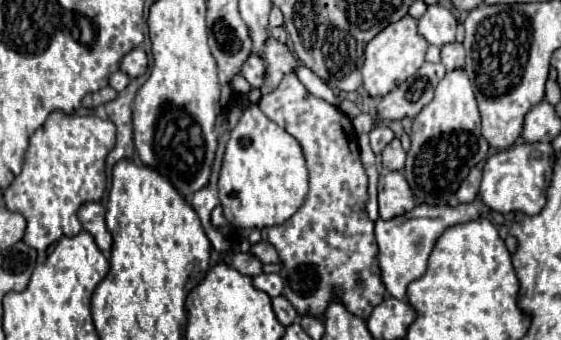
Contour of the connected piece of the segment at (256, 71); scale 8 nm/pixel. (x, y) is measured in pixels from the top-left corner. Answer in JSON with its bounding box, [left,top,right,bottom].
[242,55,268,87]

